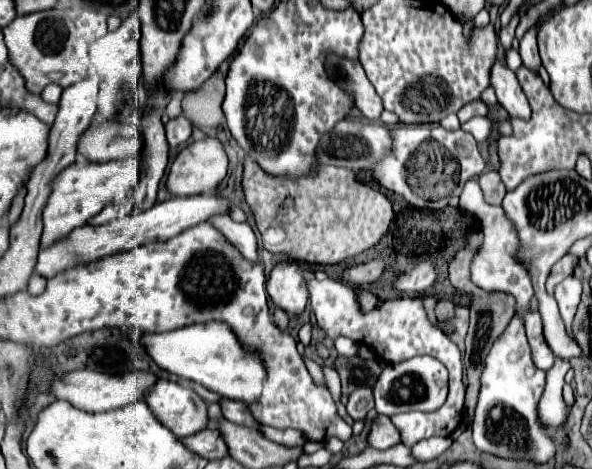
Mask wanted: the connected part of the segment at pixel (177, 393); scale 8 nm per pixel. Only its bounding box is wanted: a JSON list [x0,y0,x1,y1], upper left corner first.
[146,379,208,439]

